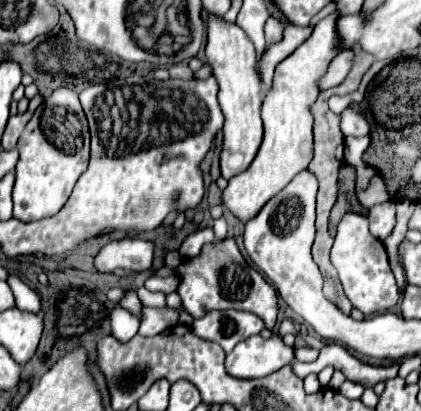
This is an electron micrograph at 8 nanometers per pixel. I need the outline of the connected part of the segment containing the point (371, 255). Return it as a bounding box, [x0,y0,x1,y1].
[331,212,399,316]

